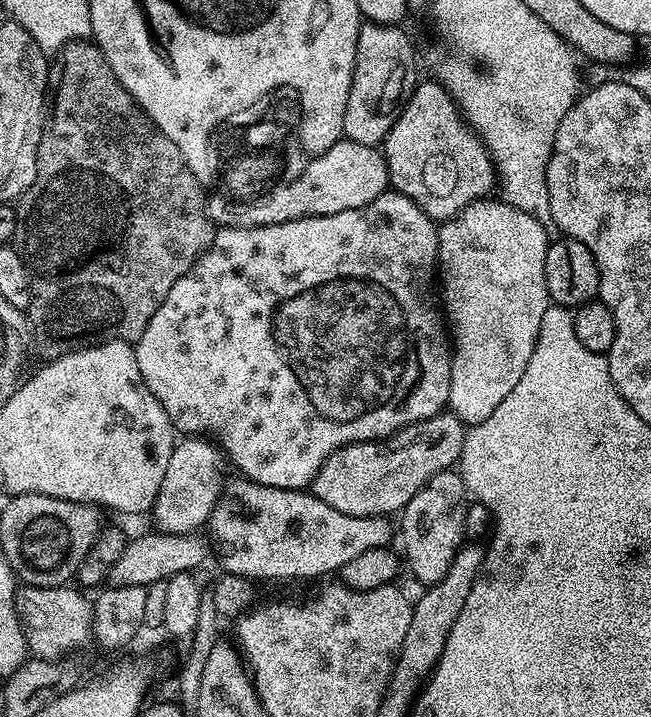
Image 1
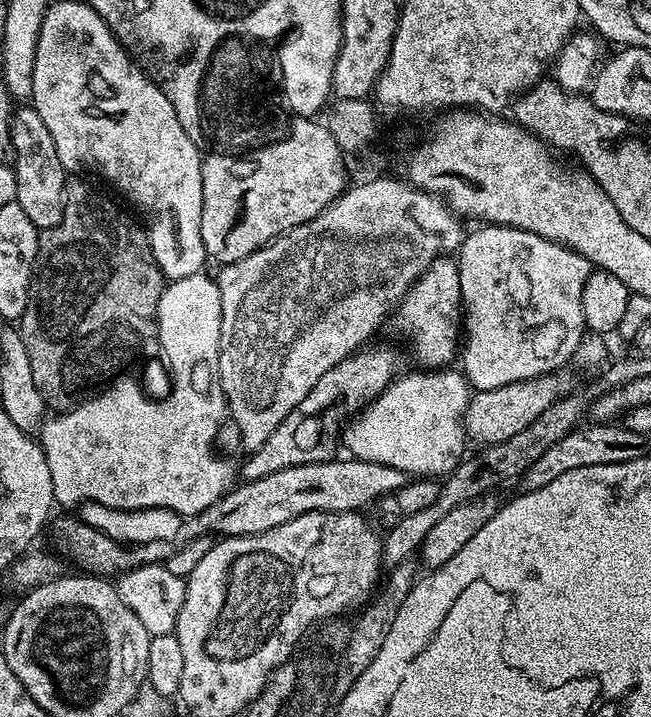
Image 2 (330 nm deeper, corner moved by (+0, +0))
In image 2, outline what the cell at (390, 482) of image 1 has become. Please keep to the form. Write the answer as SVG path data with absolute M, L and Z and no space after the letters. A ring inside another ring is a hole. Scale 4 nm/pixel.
M557 370L547 372L545 376L537 376L534 380L510 382L510 386L498 386L485 392L473 391L464 411L464 431L467 439L477 440L477 445L480 446L506 442L506 438L519 434L526 426L530 426L530 422L534 422L534 418L538 418L538 414L550 410L556 400L567 395L571 380L568 370Z

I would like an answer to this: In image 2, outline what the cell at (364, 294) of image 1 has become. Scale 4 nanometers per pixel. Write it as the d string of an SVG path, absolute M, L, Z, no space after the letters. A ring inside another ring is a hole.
M449 255L437 256L435 262L420 275L410 286L410 290L400 299L398 313L400 312L400 332L408 336L412 343L412 352L416 355L417 365L428 370L444 370L449 367L452 359L457 359L458 345L462 340L462 305L460 302L460 279L456 260Z

